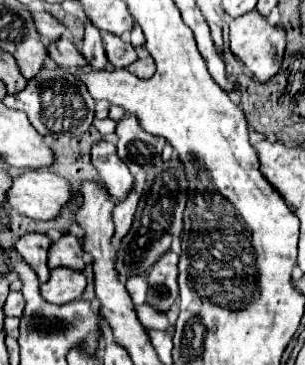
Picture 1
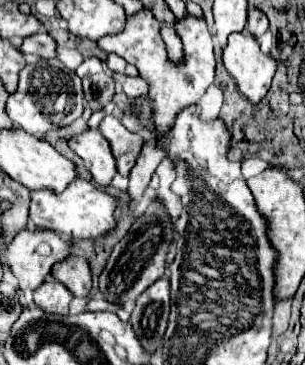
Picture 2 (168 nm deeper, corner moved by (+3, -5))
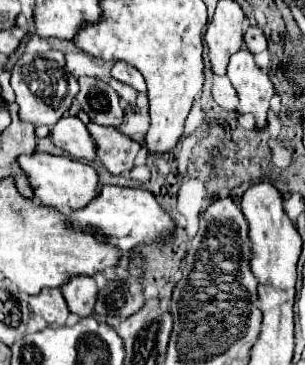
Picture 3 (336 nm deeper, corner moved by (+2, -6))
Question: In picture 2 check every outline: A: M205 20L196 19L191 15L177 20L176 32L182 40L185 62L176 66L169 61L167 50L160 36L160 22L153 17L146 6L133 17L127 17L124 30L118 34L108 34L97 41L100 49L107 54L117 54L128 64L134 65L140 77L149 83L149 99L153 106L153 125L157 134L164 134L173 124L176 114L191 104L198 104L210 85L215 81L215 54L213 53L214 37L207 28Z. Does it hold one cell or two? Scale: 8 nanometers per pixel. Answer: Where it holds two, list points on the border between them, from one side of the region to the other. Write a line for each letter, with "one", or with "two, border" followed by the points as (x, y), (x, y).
A: one

